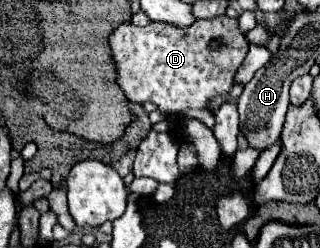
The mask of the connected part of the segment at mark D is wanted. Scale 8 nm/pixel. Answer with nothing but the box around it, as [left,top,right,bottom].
[108,16,248,136]

